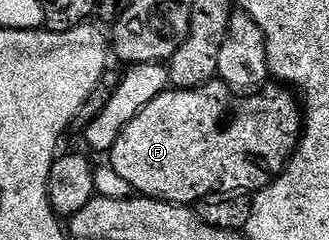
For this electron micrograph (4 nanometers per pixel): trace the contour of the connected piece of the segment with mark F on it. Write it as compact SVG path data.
M213 80L193 90L169 88L159 94L118 136L110 165L137 195L192 206L211 194L246 194L265 190L291 160L302 133L302 106L291 89L268 84L241 96L225 82Z

